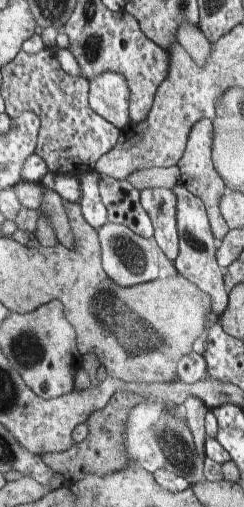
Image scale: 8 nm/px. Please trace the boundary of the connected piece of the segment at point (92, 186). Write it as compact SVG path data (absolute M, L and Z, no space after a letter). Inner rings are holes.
M96 171L87 172L78 177L83 191L79 204L86 222L98 230L107 223L107 210L100 197L98 187L99 175Z

